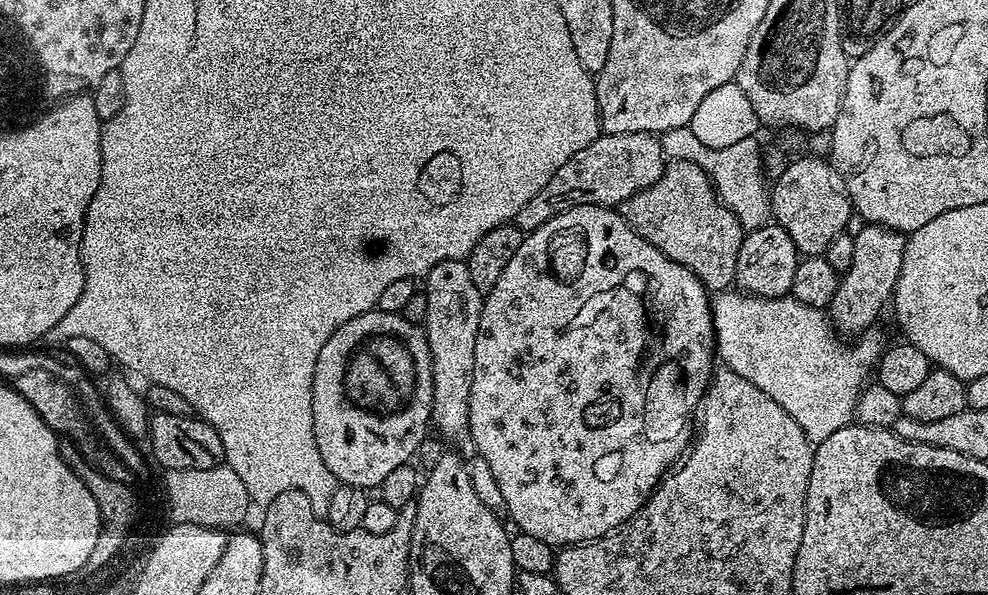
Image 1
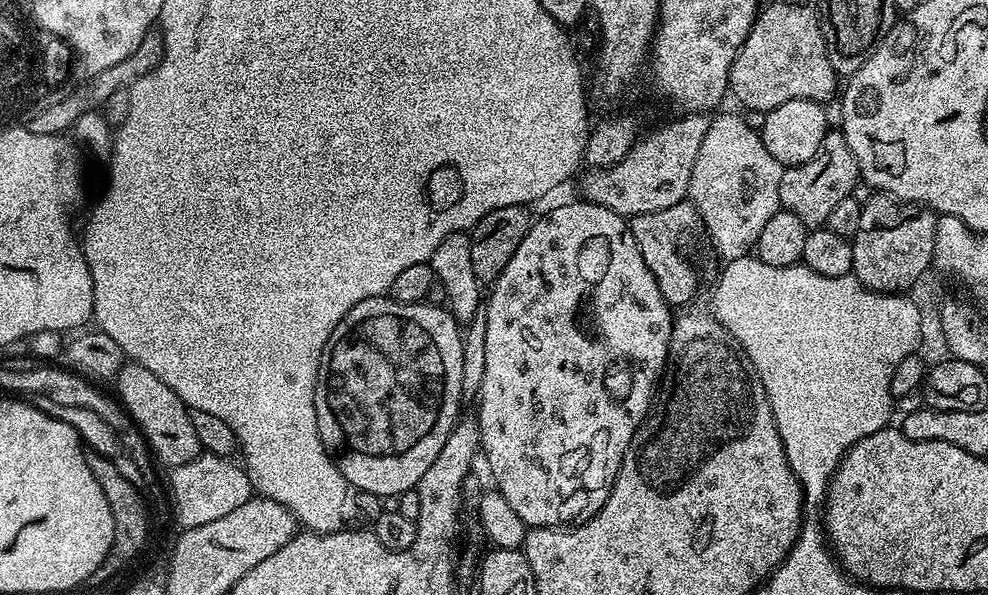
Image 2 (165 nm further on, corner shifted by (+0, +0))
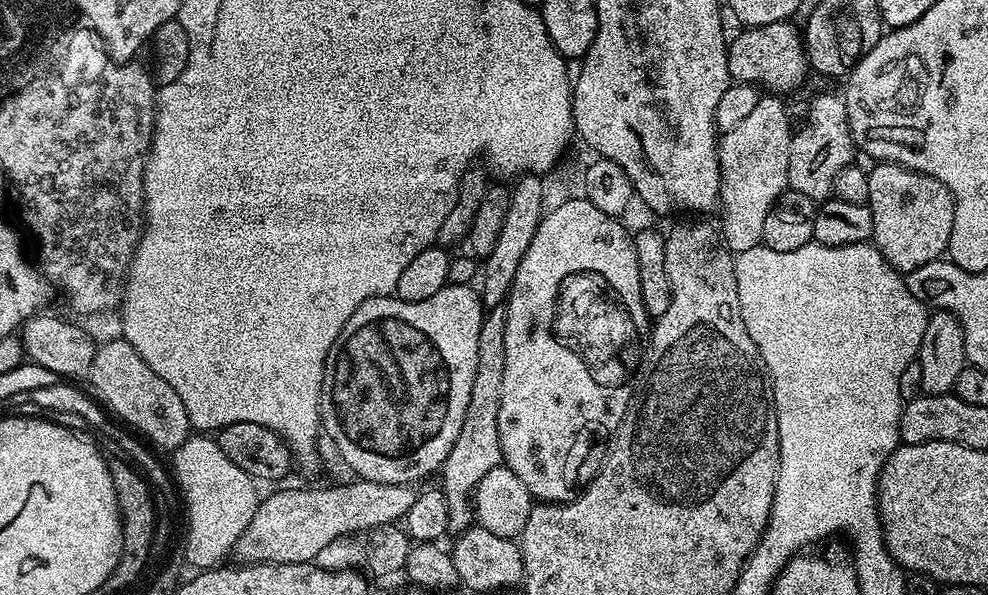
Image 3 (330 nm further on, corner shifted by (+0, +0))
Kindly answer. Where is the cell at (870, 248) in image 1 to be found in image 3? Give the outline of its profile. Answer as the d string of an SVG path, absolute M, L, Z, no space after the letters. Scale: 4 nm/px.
M883 162L875 165L876 169L868 172L870 194L867 206L872 212L871 243L883 254L886 262L901 274L918 270L918 266L926 266L926 262L941 259L948 251L950 234L954 230L954 198L950 190L938 178L932 178L921 172L904 168L900 164L886 164Z

